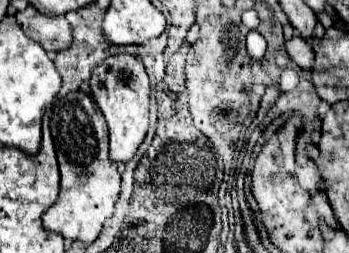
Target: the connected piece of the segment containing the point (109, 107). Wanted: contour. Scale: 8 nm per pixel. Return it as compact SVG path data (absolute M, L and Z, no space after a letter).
M115 54L109 56L101 66L97 66L89 80L91 96L97 106L103 110L103 116L109 124L111 140L111 162L127 164L137 152L139 144L147 136L149 128L149 76L139 56L133 54Z

